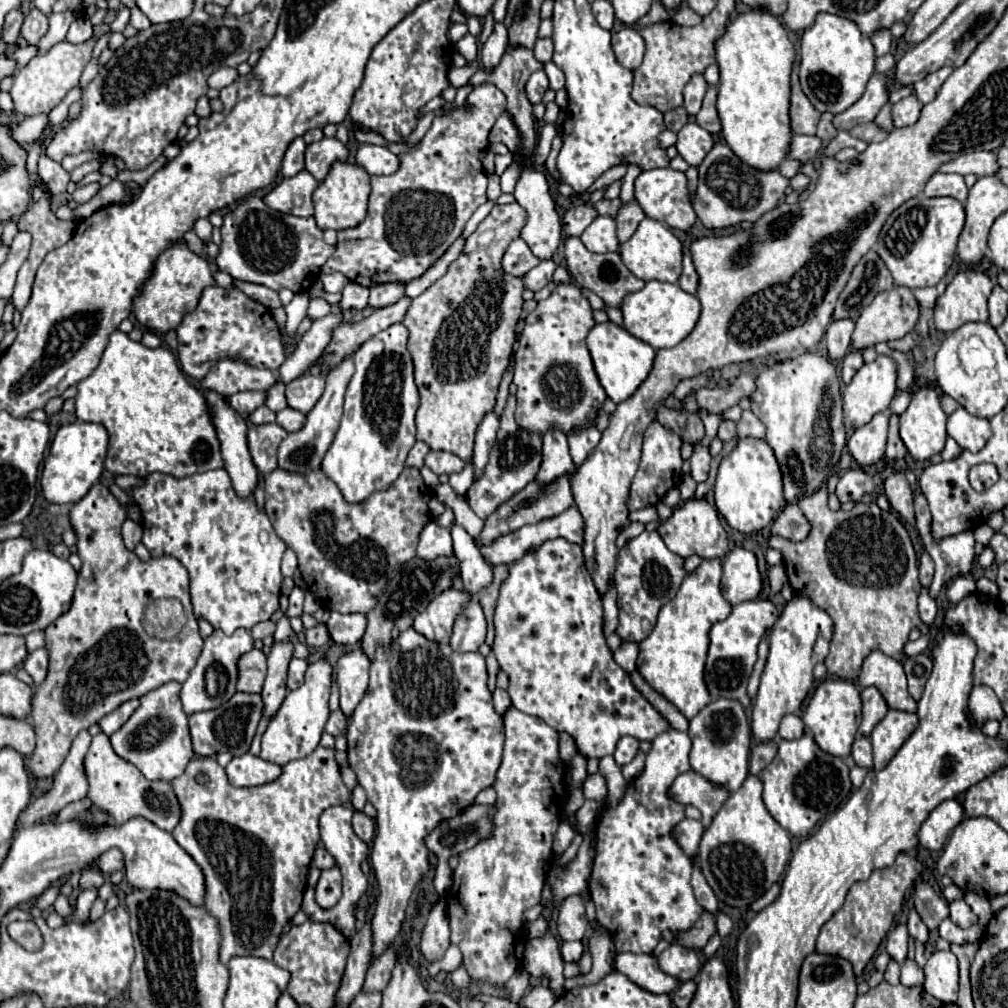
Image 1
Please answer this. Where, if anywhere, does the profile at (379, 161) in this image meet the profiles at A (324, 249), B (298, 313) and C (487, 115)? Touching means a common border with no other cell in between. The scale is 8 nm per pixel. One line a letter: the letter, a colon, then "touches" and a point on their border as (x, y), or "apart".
A: apart
B: apart
C: touches (390, 174)

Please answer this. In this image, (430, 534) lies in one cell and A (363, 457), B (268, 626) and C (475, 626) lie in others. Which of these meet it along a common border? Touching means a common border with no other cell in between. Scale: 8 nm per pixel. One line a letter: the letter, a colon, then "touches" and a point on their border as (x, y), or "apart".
A: apart
B: apart
C: apart

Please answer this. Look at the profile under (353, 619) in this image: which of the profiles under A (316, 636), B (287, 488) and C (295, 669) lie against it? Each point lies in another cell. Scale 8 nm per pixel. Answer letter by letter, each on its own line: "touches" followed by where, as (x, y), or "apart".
A: touches (328, 632)
B: touches (348, 613)
C: apart

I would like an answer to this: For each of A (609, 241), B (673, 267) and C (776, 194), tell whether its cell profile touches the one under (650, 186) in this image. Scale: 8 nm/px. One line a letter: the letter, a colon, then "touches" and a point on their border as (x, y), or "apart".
A: apart
B: touches (659, 221)
C: touches (695, 211)

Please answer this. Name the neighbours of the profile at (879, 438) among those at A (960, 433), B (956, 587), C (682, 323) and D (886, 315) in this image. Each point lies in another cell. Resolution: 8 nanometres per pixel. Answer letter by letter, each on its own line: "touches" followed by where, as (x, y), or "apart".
A: apart
B: apart
C: apart
D: apart

